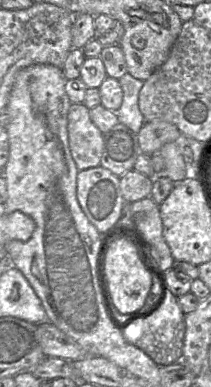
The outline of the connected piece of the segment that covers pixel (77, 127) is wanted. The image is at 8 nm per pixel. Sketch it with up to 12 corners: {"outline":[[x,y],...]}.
{"outline":[[71,104],[68,142],[78,171],[100,166],[102,132]]}

